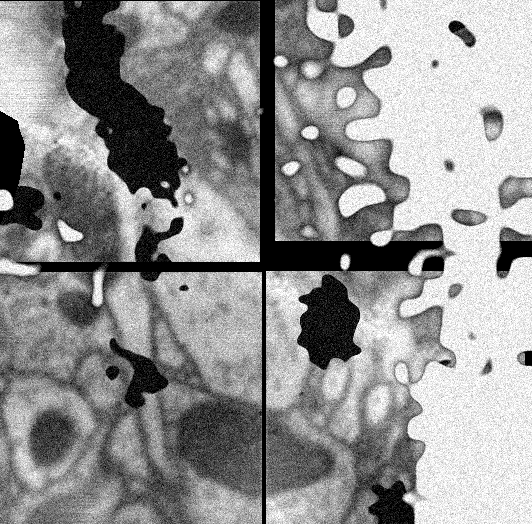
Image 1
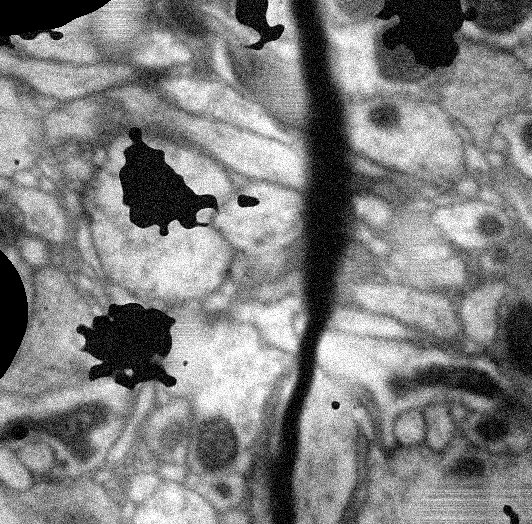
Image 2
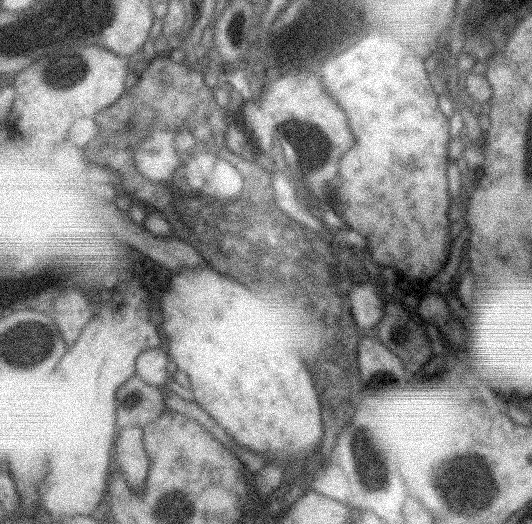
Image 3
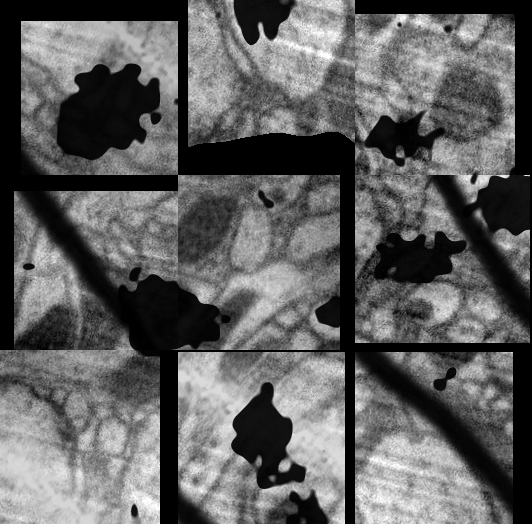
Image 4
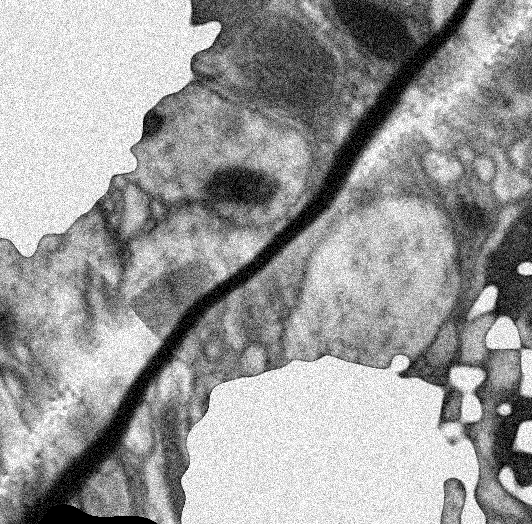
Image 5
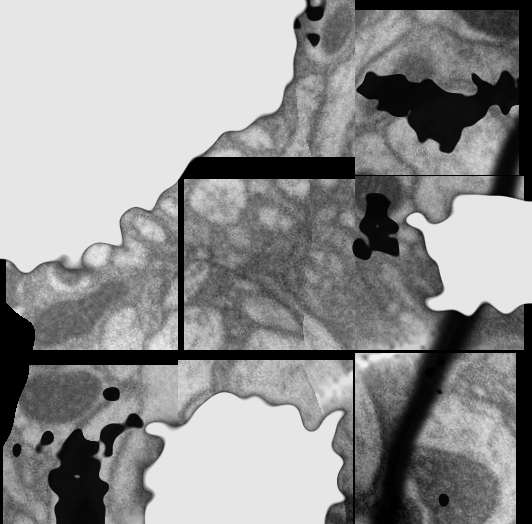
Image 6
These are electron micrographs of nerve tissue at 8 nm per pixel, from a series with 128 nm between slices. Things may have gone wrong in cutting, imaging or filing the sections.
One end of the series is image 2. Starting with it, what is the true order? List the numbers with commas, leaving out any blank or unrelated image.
2, 4, 6, 3, 5, 1

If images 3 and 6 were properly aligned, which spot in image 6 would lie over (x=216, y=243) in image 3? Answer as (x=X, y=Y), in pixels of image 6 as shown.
(x=276, y=284)

